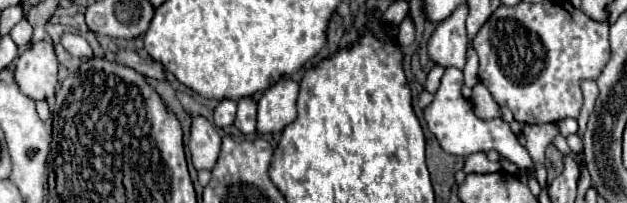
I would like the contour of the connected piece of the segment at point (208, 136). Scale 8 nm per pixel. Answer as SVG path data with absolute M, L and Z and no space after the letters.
M203 116L193 118L189 150L195 170L211 170L215 166L221 150L221 136L217 134L215 126L209 124Z

